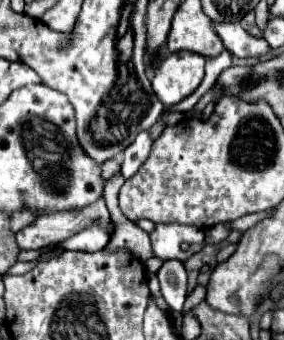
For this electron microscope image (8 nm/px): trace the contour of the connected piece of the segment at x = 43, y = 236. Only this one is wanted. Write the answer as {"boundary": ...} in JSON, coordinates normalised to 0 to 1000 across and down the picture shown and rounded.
{"boundary":[[[352,579],[317,603],[324,609],[289,609],[289,621],[197,621],[190,632],[134,638],[106,668],[63,679],[56,691],[63,726],[148,732],[148,726],[211,715],[331,656],[373,662],[387,650],[387,626],[373,615],[366,579]]]}

